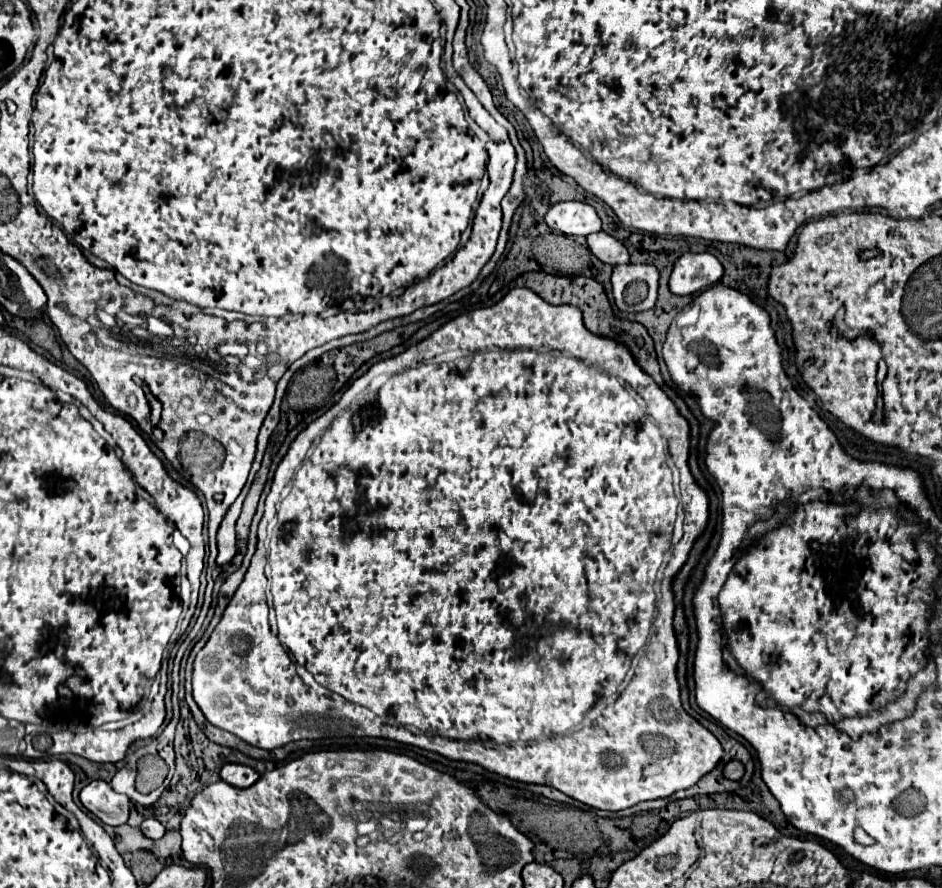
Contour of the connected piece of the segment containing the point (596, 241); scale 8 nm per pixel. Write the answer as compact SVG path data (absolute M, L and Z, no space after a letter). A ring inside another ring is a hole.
M595 232L595 234L589 234L587 236L587 244L591 248L591 252L605 264L611 264L611 266L617 266L617 264L627 264L629 262L629 252L627 248L611 238L609 234L605 232Z

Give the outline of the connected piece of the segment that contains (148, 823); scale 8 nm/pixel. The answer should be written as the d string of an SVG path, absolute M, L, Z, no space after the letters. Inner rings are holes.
M147 818L147 820L143 820L139 828L141 828L141 832L143 832L147 838L153 838L153 840L157 840L157 838L161 838L161 836L165 834L165 826L163 826L157 818Z

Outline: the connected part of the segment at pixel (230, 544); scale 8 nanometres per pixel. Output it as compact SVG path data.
M241 494L233 504L231 508L227 510L219 530L217 530L217 548L219 548L219 554L217 554L217 564L227 564L233 556L235 556L235 522L239 518L239 512L241 512L241 504L243 504L243 496Z

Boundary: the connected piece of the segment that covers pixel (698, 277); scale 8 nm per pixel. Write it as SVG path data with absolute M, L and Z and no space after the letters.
M687 252L673 266L673 272L669 278L669 290L677 296L695 294L701 288L715 284L721 276L723 276L723 266L713 254Z

